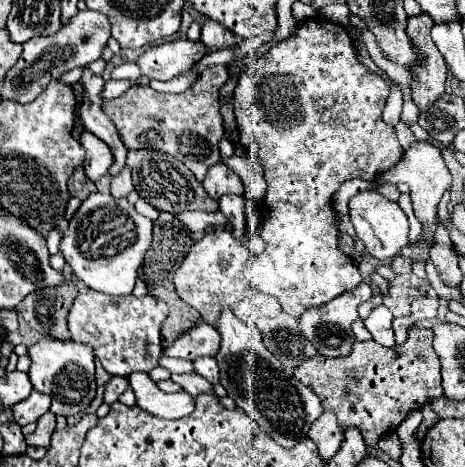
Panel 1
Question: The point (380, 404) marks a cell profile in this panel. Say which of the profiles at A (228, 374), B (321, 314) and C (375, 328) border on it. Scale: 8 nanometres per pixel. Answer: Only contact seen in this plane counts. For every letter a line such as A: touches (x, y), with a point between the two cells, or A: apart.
A: touches (312, 391)
B: touches (337, 356)
C: touches (382, 344)

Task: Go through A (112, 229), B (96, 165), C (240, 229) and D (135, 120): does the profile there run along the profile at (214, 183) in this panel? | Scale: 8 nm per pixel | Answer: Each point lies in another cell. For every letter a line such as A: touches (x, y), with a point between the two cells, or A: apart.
A: apart
B: apart
C: touches (230, 194)
D: touches (208, 170)

